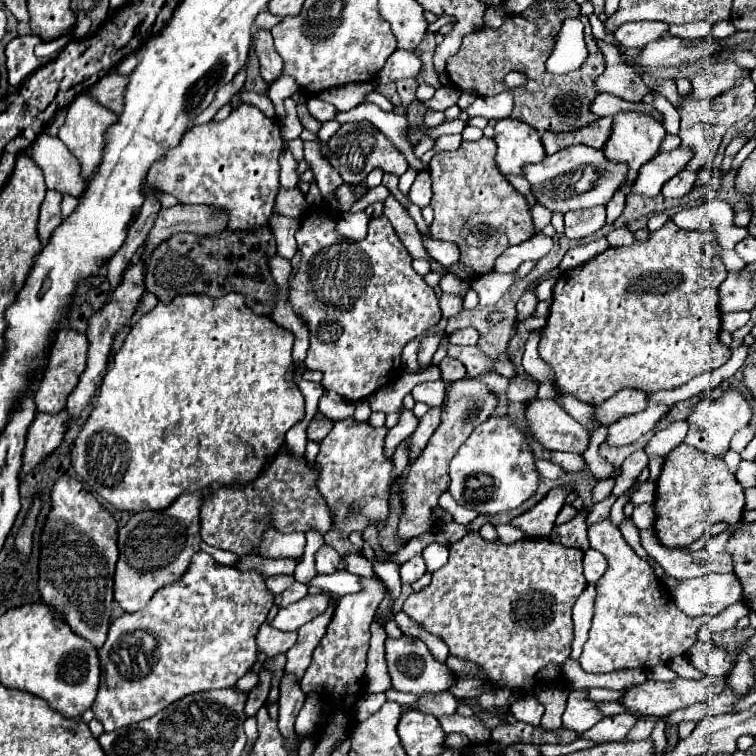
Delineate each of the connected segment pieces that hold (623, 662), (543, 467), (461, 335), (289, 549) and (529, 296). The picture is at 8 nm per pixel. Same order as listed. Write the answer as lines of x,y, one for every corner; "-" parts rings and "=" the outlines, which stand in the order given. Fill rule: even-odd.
610,519
592,525
588,529
588,539
590,547
606,557
608,569
596,583
596,611
588,641
584,643
580,667
586,673
610,673
630,667
650,669
684,655
696,641
698,627
708,623
708,617
680,617
682,611
672,603
652,567
632,551
=
535,458
536,467
540,471
540,475
548,477
548,479
560,479
564,475
564,469
560,465
554,465
554,463
546,463
546,461
540,461
540,459
=
468,327
468,329
460,329
460,331
454,331
452,337
450,337
450,343
452,345
476,345
480,339
478,331
=
270,527
264,533
264,541
262,541
260,553
264,557
274,557
274,559
280,559
280,557
298,557
298,555
302,555
304,545
306,545
304,533
286,533
286,535
280,535
280,531
=
530,287
524,291
524,295
520,297
520,301
516,305
516,321
520,323
520,321
532,317
536,313
536,305
538,305
538,301
534,295
534,287

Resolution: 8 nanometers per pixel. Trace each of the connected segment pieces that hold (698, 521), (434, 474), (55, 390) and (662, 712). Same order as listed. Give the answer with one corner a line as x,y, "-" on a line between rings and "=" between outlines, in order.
678,445
672,453
668,453
664,461
660,479
656,483
654,505
656,505
654,531
660,543
668,549
686,549
714,523
726,521
730,525
736,525
742,521
744,489
728,471
724,459
720,457
712,459
702,451
=
464,377
460,381
454,381
452,385
446,385
446,401
442,403
440,425
436,427
422,455
410,467
408,475
398,483
400,499
402,499
402,515
400,515
398,533
396,533
398,543
408,543
412,537
438,529
436,521
432,519
432,513
438,507
440,495
448,489
448,483
450,483
448,465
452,457
456,455
456,451
460,449
460,445
468,439
468,435
480,423
484,423
492,415
496,405
498,405
498,397
482,381
=
62,327
58,335
54,337
54,345
50,351
50,363
44,371
44,379
40,383
40,389
36,393
36,407
40,413
52,413
66,409
66,399
74,391
82,371
86,369
86,355
88,355
88,339
84,333
78,333
70,327
=
702,677
698,681
692,679
674,679
668,683
660,683
660,681
646,681
638,687
630,687
624,691
624,699
622,705
640,711
642,715
656,715
656,717
666,717
670,711
682,709
682,707
690,707
694,703
702,703
702,701
710,701
712,697
720,695
726,687
726,677

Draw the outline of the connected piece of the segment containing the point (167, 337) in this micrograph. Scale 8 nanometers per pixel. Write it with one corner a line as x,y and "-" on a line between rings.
228,293
220,299
212,299
206,295
178,295
172,303
158,303
150,313
140,317
140,321
132,327
120,351
114,355
114,365
104,375
104,381
98,389
98,397
92,403
92,413
72,445
70,459
74,471
80,479
84,479
82,483
100,499
108,501
120,511
132,513
166,509
182,493
194,493
198,489
208,489
212,485
246,487
268,467
270,459
274,459
274,455
284,443
286,431
304,419
304,397
298,385
294,383
292,345
292,333
272,323
272,319
268,319
266,315
252,313
244,305
244,297
240,293

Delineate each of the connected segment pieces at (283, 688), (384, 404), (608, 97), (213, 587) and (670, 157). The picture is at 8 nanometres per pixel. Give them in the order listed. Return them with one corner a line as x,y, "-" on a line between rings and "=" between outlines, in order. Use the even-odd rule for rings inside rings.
284,671
284,677
280,679
280,701
278,701
278,727
282,731
282,735
286,737
288,747
292,747
296,743
296,733
294,733
294,719
298,715
298,711
302,709
306,699
306,693
300,689
298,679
292,679
292,675
288,675
=
437,365
430,366
422,373
402,373
392,383
388,383
388,387
382,387
380,391
376,391
374,395
368,397
370,409
372,411
380,411
380,413
400,411
404,395
408,395
414,385
418,385
422,381
436,381
440,379
441,373
=
602,92
594,99
590,107
590,111
594,113
598,118
613,116
619,112
637,111
644,113
644,115
654,115
656,119
664,121
664,115
654,107
654,105
642,105
642,103
631,103
624,101
609,93
=
198,551
186,573
176,583
158,589
142,611
124,613
110,623
106,643
98,649
102,677
98,695
92,703
92,711
104,725
104,731
144,721
190,693
234,685
258,661
260,649
256,645
256,635
272,605
274,597
266,589
260,573
242,573
236,567
216,563
208,553
=
678,147
674,151
658,153
650,163
646,163
640,169
638,179
632,185
632,191
640,195
656,197
662,185
686,167
686,163
690,161
690,155
692,155
690,147

